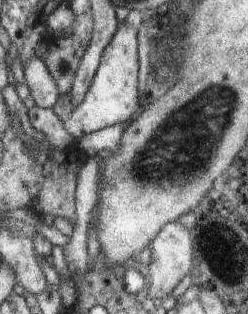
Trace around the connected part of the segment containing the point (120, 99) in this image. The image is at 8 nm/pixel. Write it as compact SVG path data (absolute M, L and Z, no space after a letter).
M119 25L117 32L113 35L111 42L103 51L99 68L95 73L93 82L86 95L72 113L63 120L63 128L71 138L79 141L84 136L102 131L107 127L120 125L125 119L136 116L135 111L139 109L139 65L137 65L137 33L135 29L125 25Z

